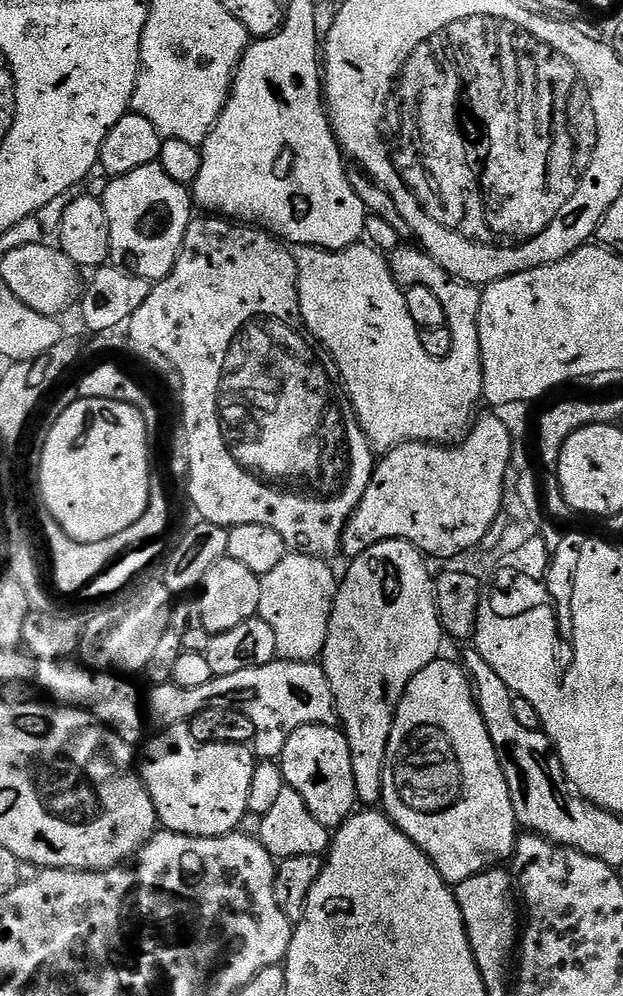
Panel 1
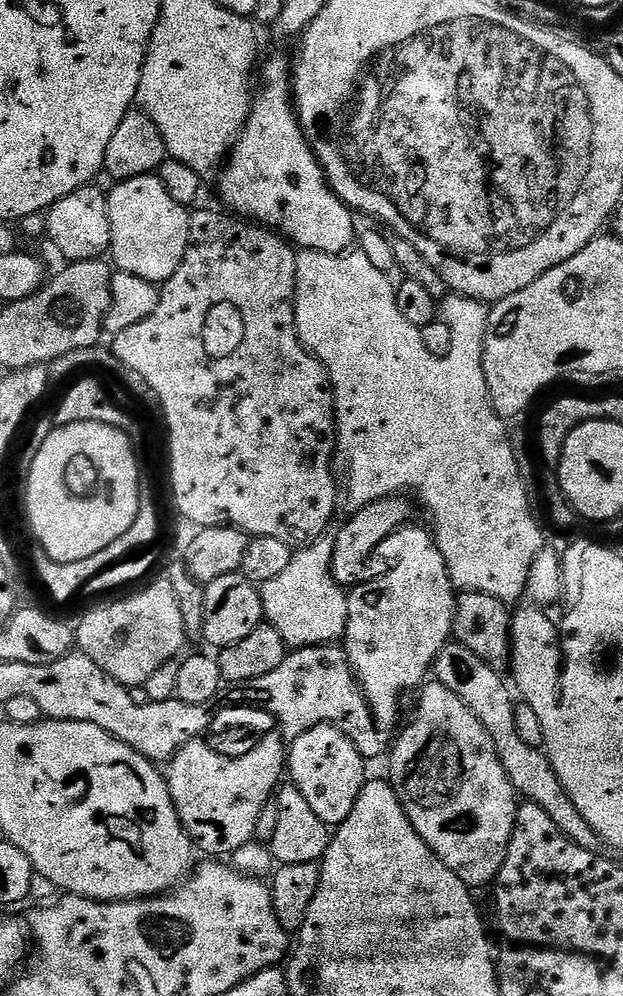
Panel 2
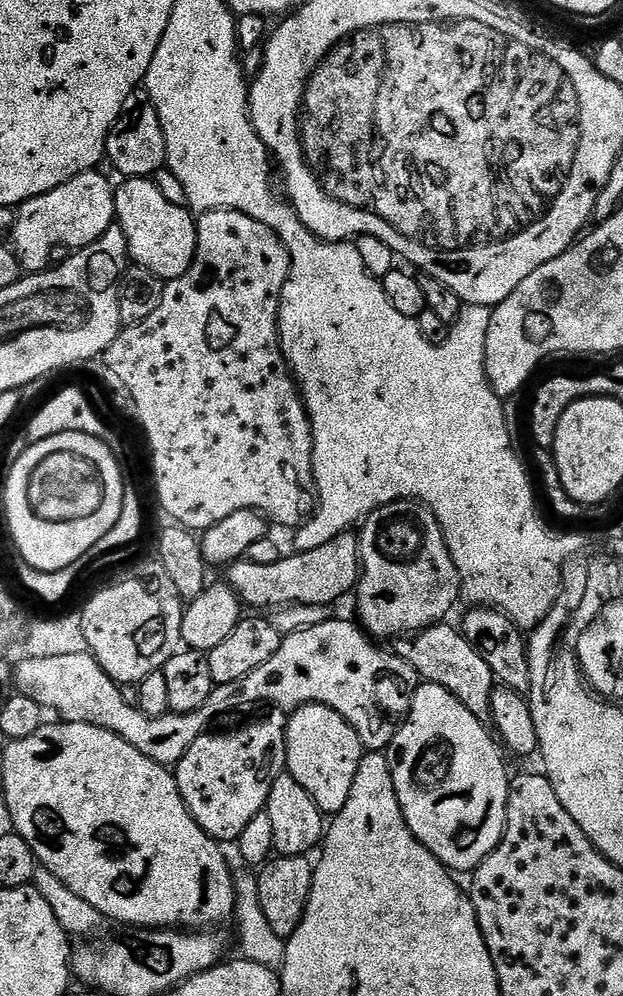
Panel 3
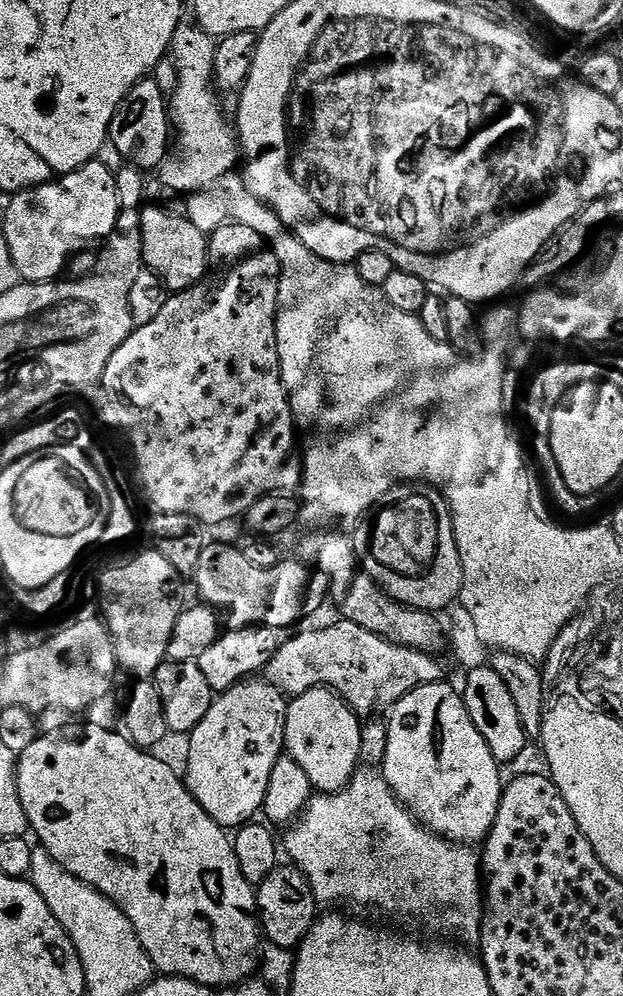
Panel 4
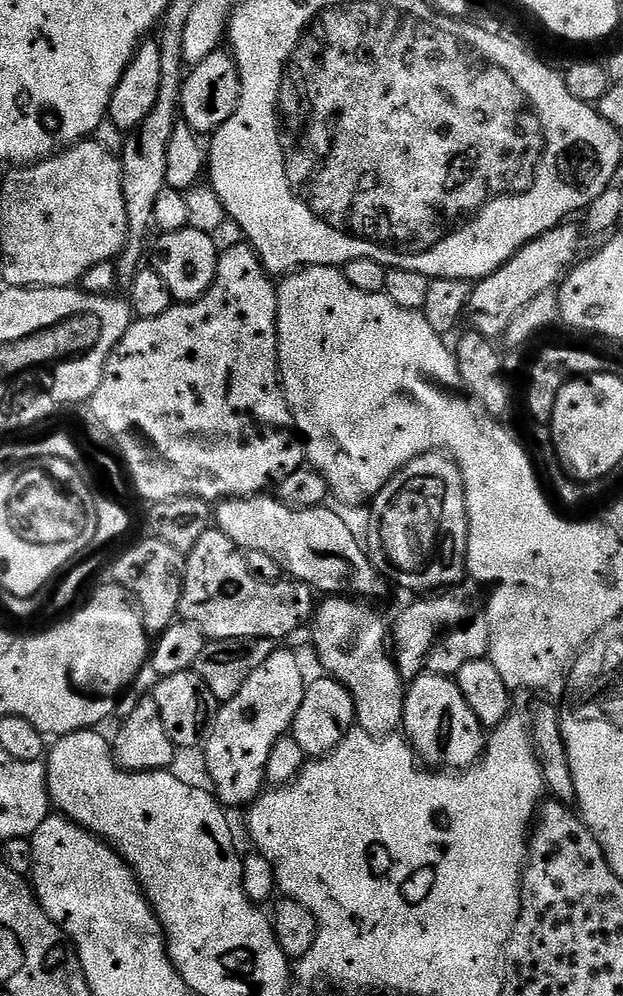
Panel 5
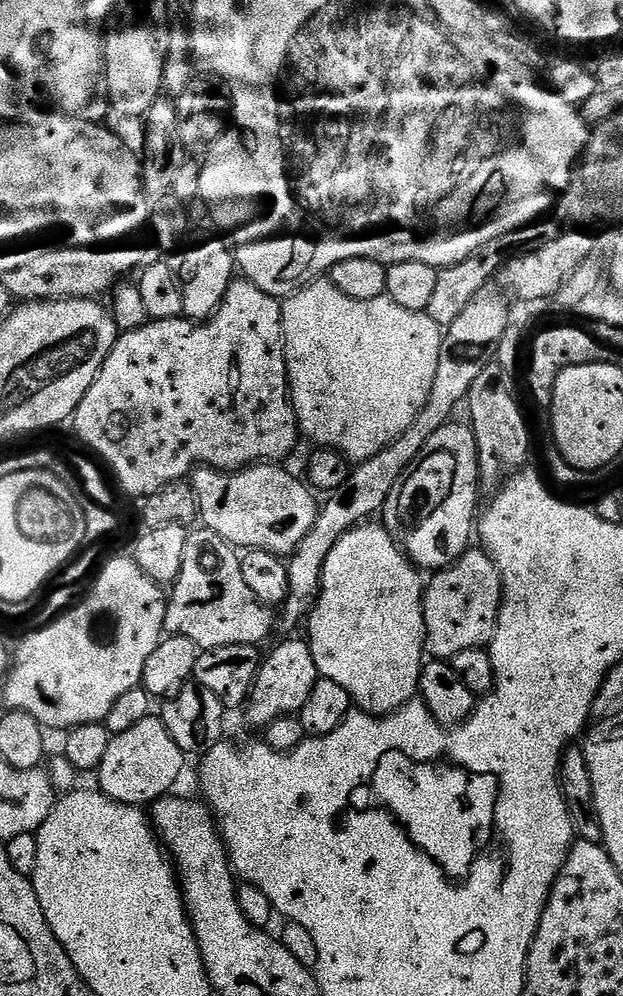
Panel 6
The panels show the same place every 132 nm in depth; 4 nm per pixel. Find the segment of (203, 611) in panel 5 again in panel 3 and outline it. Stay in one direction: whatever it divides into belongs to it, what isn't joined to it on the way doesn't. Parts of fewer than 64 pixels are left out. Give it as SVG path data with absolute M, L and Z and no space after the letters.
M349 530L330 538L326 546L318 546L314 550L305 552L293 551L292 556L285 555L278 562L270 562L270 566L258 566L250 562L247 558L239 559L235 563L227 565L227 583L232 585L232 589L241 598L249 609L279 610L293 604L309 604L310 606L332 606L335 600L340 600L344 595L351 593L354 588L354 581L358 576L358 536L355 531Z

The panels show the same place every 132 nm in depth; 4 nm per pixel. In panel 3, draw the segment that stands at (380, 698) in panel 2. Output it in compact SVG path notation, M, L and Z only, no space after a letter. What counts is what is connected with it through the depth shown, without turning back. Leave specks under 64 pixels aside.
M399 500L370 513L358 532L358 564L362 569L354 588L356 608L360 611L358 620L369 637L377 641L391 641L441 623L456 600L461 599L460 575L454 566L454 558L450 558L442 526L428 505L421 504L419 500Z

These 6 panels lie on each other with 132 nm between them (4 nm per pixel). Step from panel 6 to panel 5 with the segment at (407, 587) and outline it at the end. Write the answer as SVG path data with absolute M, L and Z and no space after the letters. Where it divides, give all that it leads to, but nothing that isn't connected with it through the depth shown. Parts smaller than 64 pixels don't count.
M336 594L319 605L314 613L312 644L327 675L344 684L354 698L356 724L374 737L401 731L404 723L406 681L396 668L390 651L390 624L375 612L373 605Z

